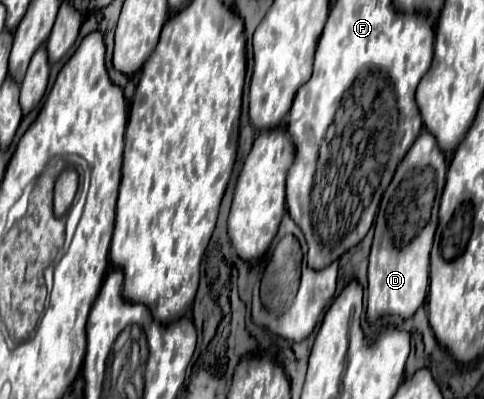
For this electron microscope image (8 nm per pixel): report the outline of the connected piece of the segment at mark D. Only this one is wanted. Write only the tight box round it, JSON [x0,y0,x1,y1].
[369,130,445,320]

